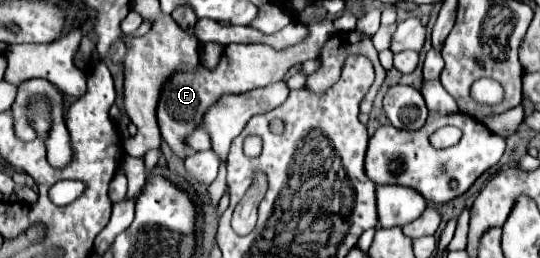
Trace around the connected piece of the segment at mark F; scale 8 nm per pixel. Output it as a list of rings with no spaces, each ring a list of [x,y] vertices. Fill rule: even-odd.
[[[331,21],[313,23],[309,25],[311,37],[285,51],[275,51],[267,45],[227,45],[215,69],[197,65],[195,71],[187,71],[187,73],[177,71],[173,77],[169,77],[163,83],[163,91],[159,95],[159,105],[157,105],[157,125],[161,129],[163,141],[173,149],[173,153],[185,159],[189,155],[185,147],[185,137],[199,127],[201,117],[209,105],[213,105],[225,93],[239,95],[281,81],[283,75],[289,71],[289,67],[293,67],[295,63],[317,59],[317,51],[321,49],[323,41],[327,41],[333,33],[335,29]]]

